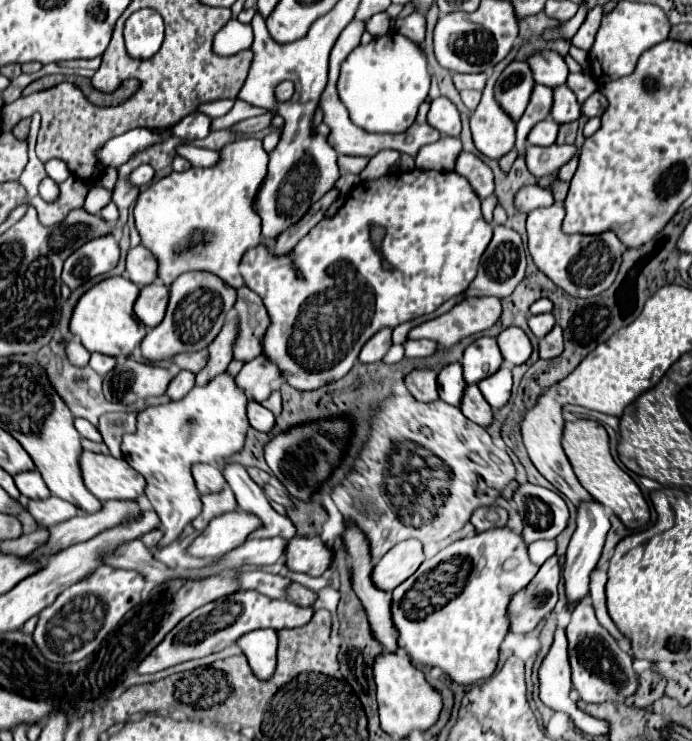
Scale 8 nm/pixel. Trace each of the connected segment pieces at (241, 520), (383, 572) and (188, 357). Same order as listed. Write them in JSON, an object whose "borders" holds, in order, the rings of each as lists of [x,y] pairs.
{"borders":[[[[234,510],[214,518],[208,528],[190,544],[188,552],[198,558],[218,558],[242,546],[262,526],[256,514]]],[[[404,540],[396,544],[390,552],[386,552],[386,556],[374,566],[372,580],[380,590],[392,592],[406,578],[410,578],[420,568],[422,562],[424,562],[422,542]]],[[[198,350],[198,352],[184,352],[184,354],[176,354],[172,358],[172,364],[178,370],[190,370],[194,374],[198,374],[198,370],[202,370],[204,362],[208,360],[208,350]]]]}

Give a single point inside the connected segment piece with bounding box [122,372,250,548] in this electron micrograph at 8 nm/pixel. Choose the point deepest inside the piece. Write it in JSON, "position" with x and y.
{"position":[209,425]}

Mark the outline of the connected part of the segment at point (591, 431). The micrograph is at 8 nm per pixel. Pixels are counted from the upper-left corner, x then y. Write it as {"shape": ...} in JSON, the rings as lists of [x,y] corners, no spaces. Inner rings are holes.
{"shape":[[[572,420],[566,422],[564,426],[564,452],[570,458],[570,464],[574,468],[574,474],[578,476],[580,484],[602,504],[612,508],[612,512],[622,520],[622,524],[630,530],[638,530],[642,528],[648,520],[650,520],[650,510],[648,504],[642,496],[642,490],[638,488],[638,484],[614,462],[612,454],[610,454],[610,438],[608,432],[602,424],[594,422],[594,420]]]}

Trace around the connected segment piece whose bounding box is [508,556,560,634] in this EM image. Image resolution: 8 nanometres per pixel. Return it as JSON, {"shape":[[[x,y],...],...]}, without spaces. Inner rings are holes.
{"shape":[[[548,558],[532,582],[516,592],[510,602],[510,630],[526,634],[536,628],[536,624],[556,606],[560,582],[558,558]]]}

